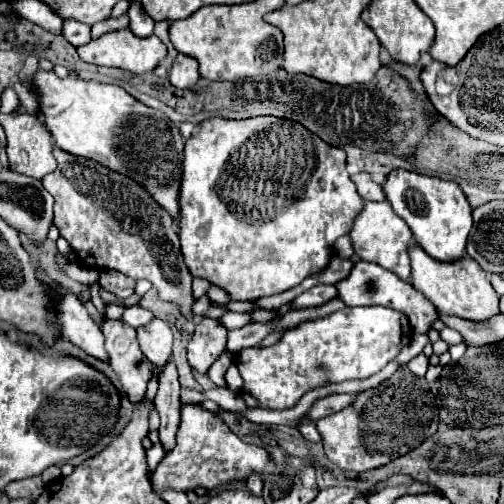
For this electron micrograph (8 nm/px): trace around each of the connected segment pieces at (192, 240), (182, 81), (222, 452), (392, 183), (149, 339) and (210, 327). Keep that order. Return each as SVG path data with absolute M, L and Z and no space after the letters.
M260 115L260 117L248 117L248 119L224 119L224 117L212 117L198 125L198 131L192 133L190 139L186 139L184 147L184 163L182 163L182 189L180 189L180 243L182 243L182 255L184 263L188 265L190 273L194 277L204 277L212 281L218 287L224 287L234 301L246 301L246 299L260 299L276 293L284 293L296 285L300 285L310 273L322 271L330 257L332 257L332 245L340 235L346 235L352 227L354 217L362 209L362 199L356 191L356 185L346 173L346 153L340 147L328 145L312 131L304 129L300 123L286 121L272 115Z
M178 55L178 59L174 61L174 65L170 69L170 83L174 87L188 89L188 87L196 85L198 79L200 79L200 73L198 73L196 59L192 59L190 55Z
M190 403L182 405L182 421L176 435L176 447L168 451L166 457L158 463L156 471L152 473L152 487L156 495L162 495L166 489L182 493L190 493L196 487L216 489L220 485L244 481L254 473L268 477L272 475L274 467L274 459L264 447L242 441L216 413L202 409L198 403Z
M392 169L384 183L392 209L408 223L416 243L434 259L456 261L466 255L466 237L472 229L472 207L454 181L420 175L406 169Z
M152 319L152 323L146 323L144 327L136 329L138 343L144 355L156 365L164 367L172 357L172 331L162 319Z
M202 317L196 325L196 333L188 343L188 361L200 373L206 373L208 367L216 361L216 357L226 349L228 329L212 317Z

